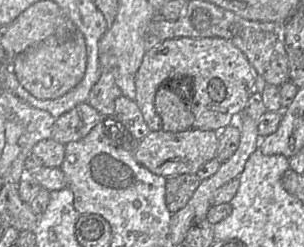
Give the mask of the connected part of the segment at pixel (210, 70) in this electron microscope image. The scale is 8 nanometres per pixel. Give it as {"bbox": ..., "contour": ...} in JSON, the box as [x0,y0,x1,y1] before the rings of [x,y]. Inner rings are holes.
{"bbox":[135,37,258,132],"contour":[[[220,37],[170,38],[161,41],[157,46],[145,52],[135,78],[135,102],[138,104],[150,131],[162,130],[161,118],[155,109],[156,92],[161,86],[176,86],[176,89],[182,91],[183,97],[191,101],[191,105],[193,98],[197,96],[197,111],[201,112],[201,116],[194,116],[193,128],[220,132],[228,125],[239,121],[239,116],[243,115],[243,110],[253,93],[253,86],[258,75],[245,54],[227,39]],[[175,83],[187,83],[188,87],[180,89]]]}

